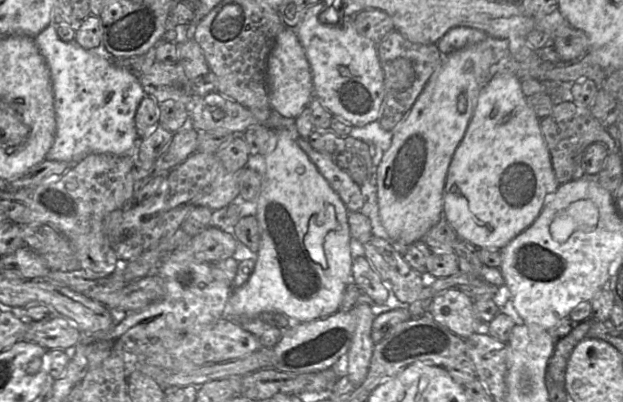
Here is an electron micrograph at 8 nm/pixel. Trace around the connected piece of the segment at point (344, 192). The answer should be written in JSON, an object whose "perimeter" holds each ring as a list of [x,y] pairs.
{"perimeter":[[[297,135],[296,141],[338,194],[348,212],[359,212],[364,204],[364,198],[360,186],[352,180],[348,172],[339,169],[330,156],[315,151],[306,140],[298,138]]]}

